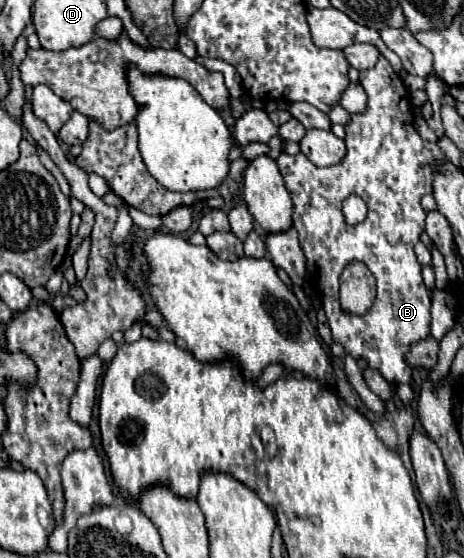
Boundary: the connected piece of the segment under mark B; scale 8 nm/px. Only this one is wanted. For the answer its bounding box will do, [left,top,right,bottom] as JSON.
[278,56,446,384]

